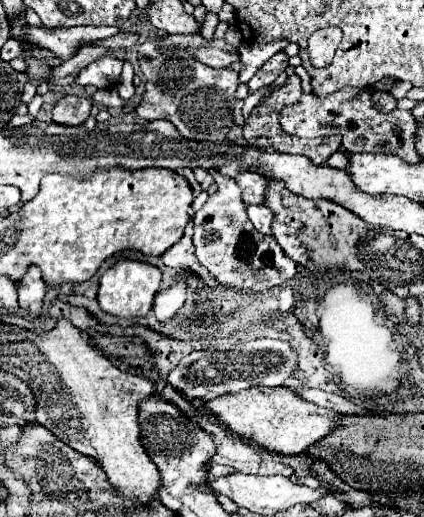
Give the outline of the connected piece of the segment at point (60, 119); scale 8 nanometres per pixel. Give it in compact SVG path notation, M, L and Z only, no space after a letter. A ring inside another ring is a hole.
M65 96L53 108L53 122L79 126L89 118L89 110L91 110L91 100L81 96Z

